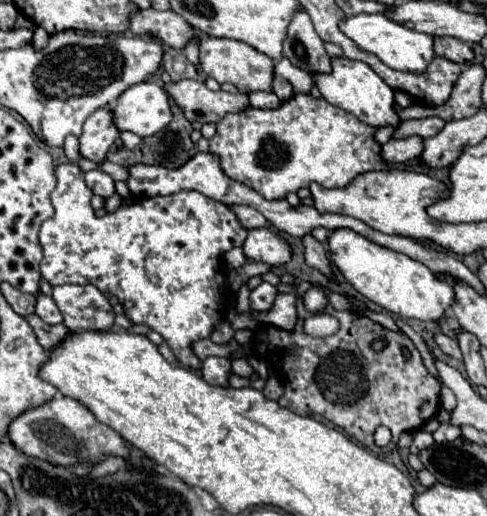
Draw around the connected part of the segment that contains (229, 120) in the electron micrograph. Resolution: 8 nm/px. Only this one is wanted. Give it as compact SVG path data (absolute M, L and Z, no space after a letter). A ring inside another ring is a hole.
M296 93L276 109L248 107L238 113L228 113L222 121L218 121L216 135L210 139L210 151L220 157L222 171L230 179L256 189L266 199L280 199L290 191L296 193L300 187L308 187L312 181L322 187L346 187L362 173L384 169L382 145L374 139L374 133L374 127L362 123L352 113L330 105L324 97L316 99L308 93Z

